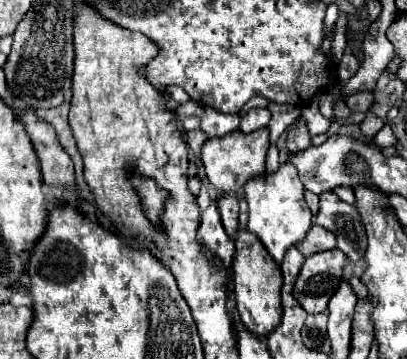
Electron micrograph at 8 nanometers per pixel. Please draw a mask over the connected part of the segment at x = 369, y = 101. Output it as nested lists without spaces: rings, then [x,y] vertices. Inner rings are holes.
[[[363,91],[363,93],[355,93],[355,95],[347,97],[347,99],[345,99],[345,103],[347,103],[347,107],[349,107],[351,111],[361,111],[361,113],[367,113],[367,111],[373,107],[375,97],[373,97],[373,93]]]

